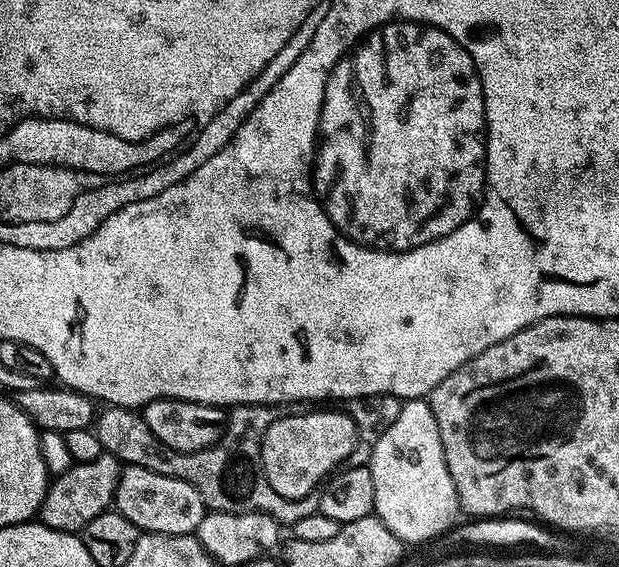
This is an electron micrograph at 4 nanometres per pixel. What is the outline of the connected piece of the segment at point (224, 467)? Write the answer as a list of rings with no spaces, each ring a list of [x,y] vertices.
[[[285,404],[234,405],[217,443],[212,448],[196,452],[182,452],[173,450],[173,446],[165,446],[165,442],[145,426],[142,415],[129,408],[104,407],[94,421],[93,431],[106,455],[115,456],[124,465],[141,466],[145,470],[189,482],[212,512],[264,512],[280,526],[290,526],[319,511],[319,497],[312,494],[300,500],[283,498],[266,480],[260,440],[271,423],[285,418],[288,413],[289,408]]]

